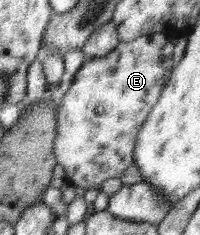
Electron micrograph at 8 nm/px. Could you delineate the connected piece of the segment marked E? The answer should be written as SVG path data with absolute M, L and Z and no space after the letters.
M152 33L143 34L141 37L136 37L134 40L128 42L120 41L107 55L92 60L86 60L82 68L75 74L71 87L65 92L61 103L57 107L57 127L53 145L53 154L55 155L56 162L65 170L66 181L75 186L75 188L80 187L86 191L90 189L99 190L107 179L121 177L125 169L134 163L134 150L141 125L145 123L147 115L149 115L153 105L157 103L160 93L164 88L164 84L167 82L167 69L165 69L165 65L163 65L165 57L161 56L161 49L163 49L164 45L167 45L169 39L170 36L164 33Z

